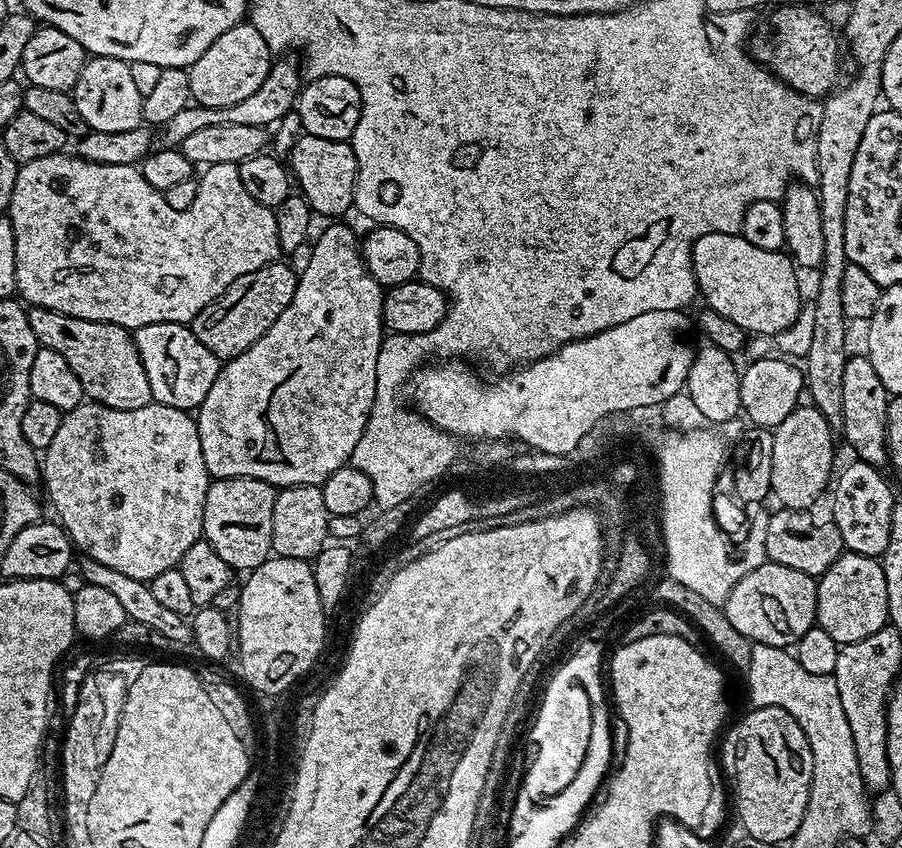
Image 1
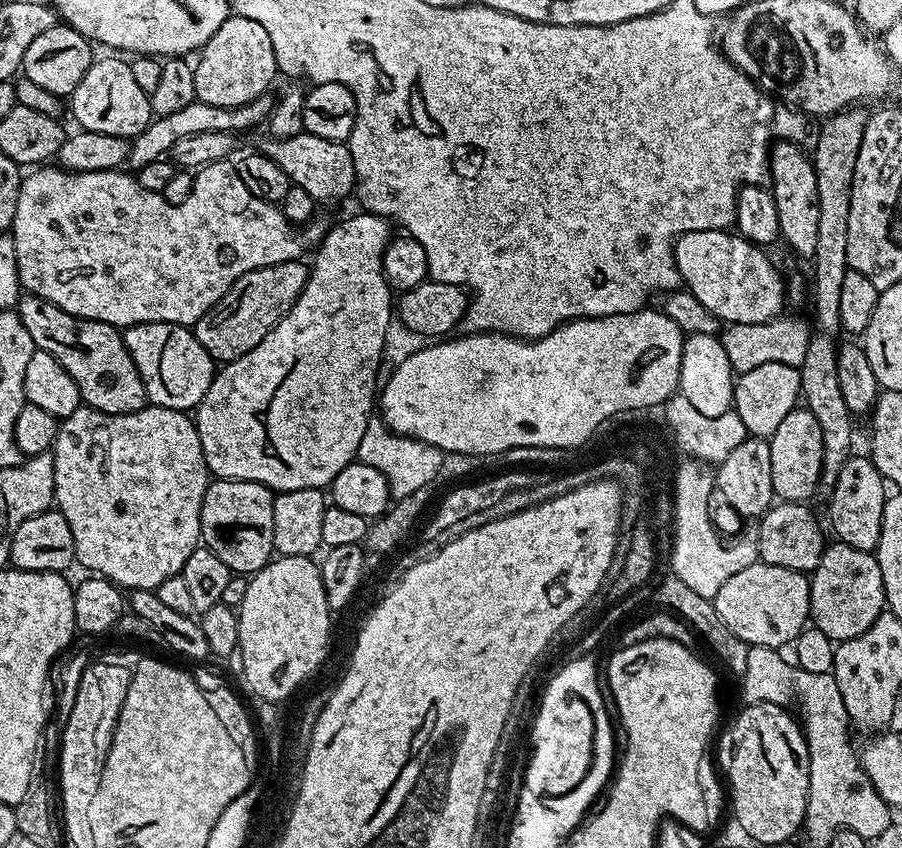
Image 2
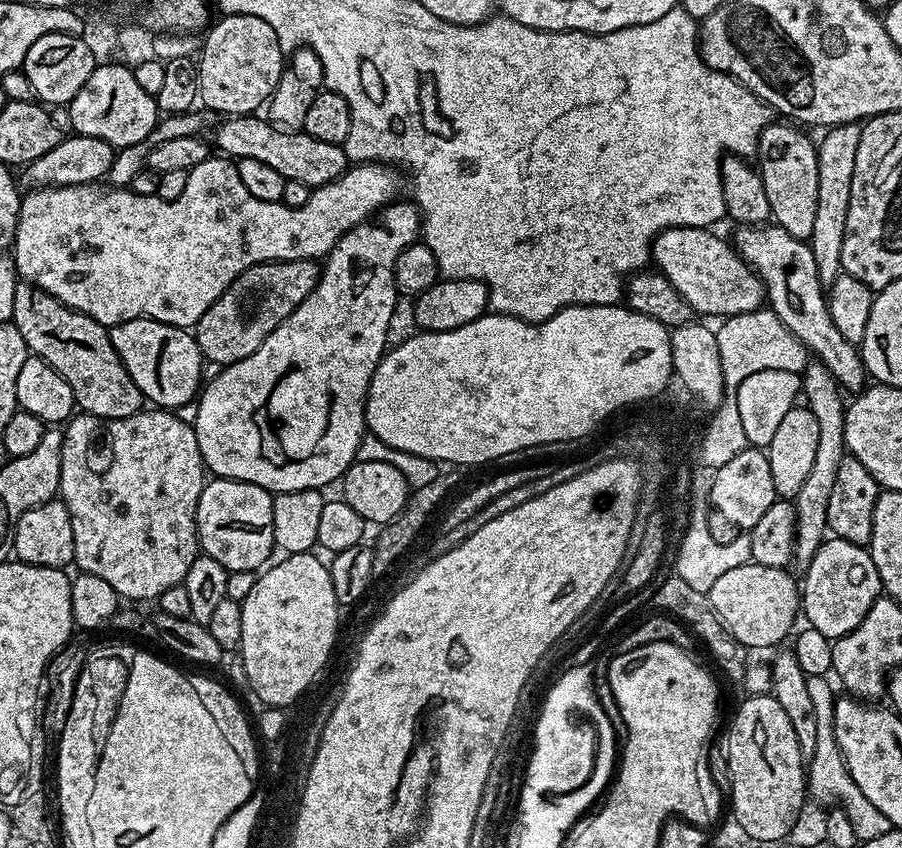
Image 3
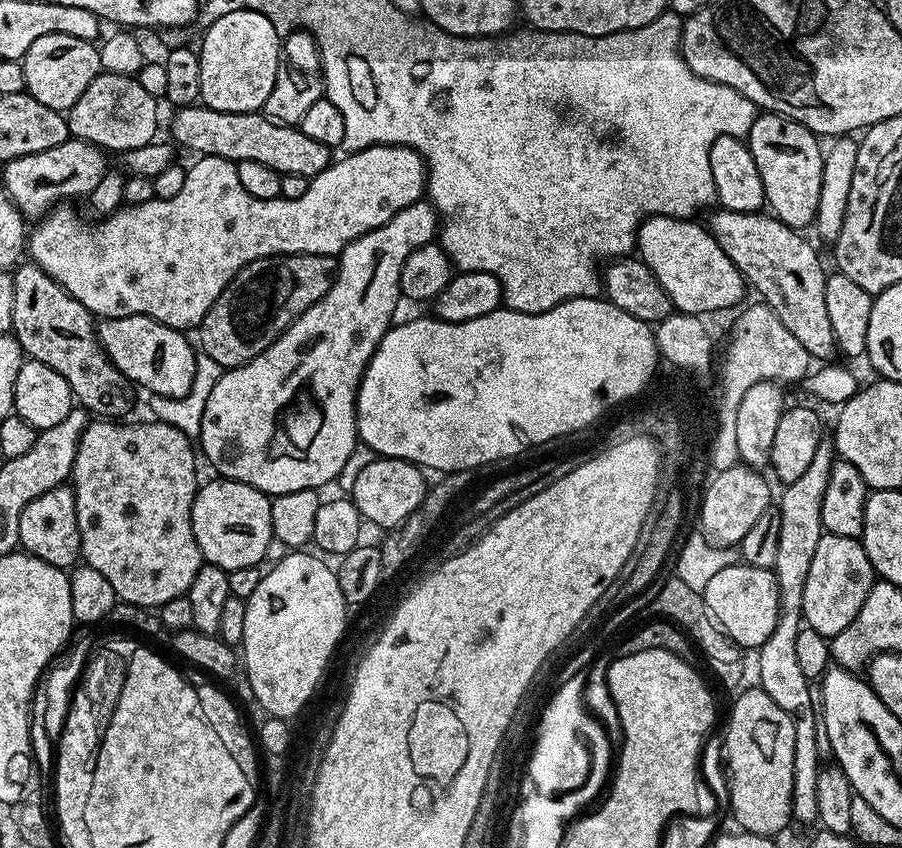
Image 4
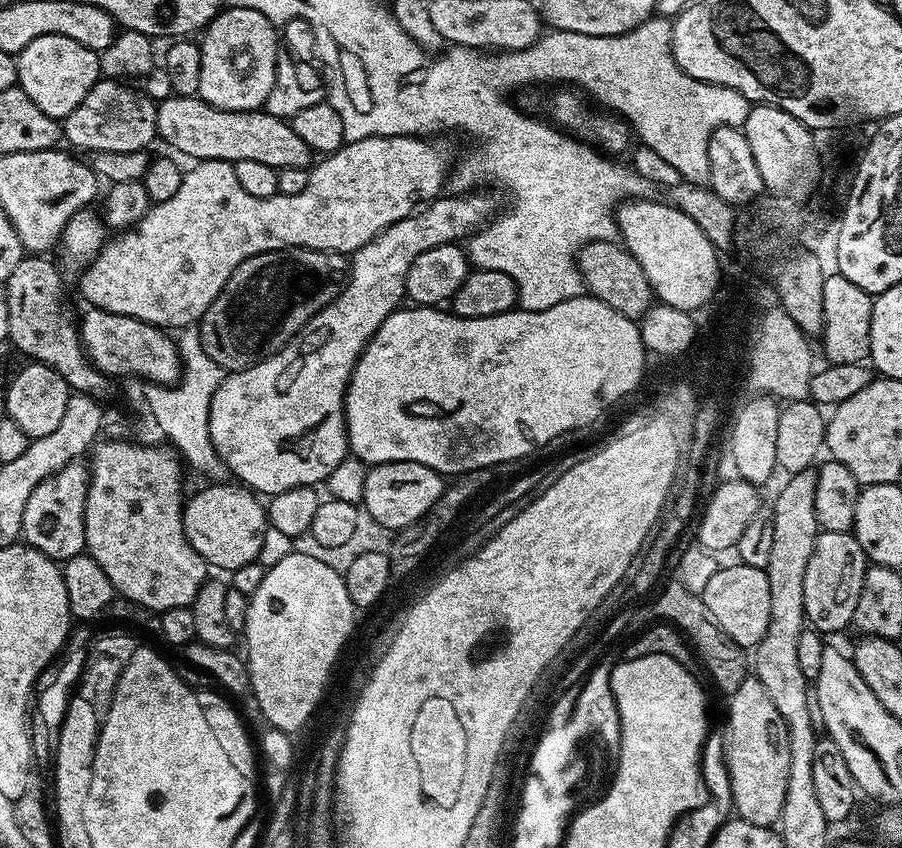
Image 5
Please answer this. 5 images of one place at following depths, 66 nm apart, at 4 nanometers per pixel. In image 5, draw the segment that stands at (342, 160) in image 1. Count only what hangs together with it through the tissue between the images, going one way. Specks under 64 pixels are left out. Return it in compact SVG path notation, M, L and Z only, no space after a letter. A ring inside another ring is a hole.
M173 95L168 100L159 101L156 109L156 130L159 139L165 140L173 153L181 152L184 156L193 156L193 161L201 160L251 160L253 162L266 162L266 166L277 170L282 168L308 168L313 163L314 153L312 149L294 134L291 123L287 119L271 116L265 110L254 112L231 112L215 108L205 100L196 96Z

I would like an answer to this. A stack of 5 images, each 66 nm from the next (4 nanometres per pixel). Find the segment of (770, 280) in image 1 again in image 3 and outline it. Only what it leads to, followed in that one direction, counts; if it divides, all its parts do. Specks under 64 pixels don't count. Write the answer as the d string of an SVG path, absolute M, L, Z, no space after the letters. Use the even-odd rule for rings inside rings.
M668 228L665 232L659 232L655 240L652 241L652 260L654 261L655 267L670 283L672 283L674 290L678 290L678 294L682 294L682 298L688 303L688 305L690 305L693 313L700 315L701 312L704 316L720 316L719 318L727 318L729 316L746 314L747 312L759 309L766 300L764 284L760 281L760 275L758 275L756 271L753 270L753 268L742 259L742 257L740 257L739 252L736 251L735 247L733 247L729 241L727 244L722 237L715 236L714 233L715 231L707 228Z

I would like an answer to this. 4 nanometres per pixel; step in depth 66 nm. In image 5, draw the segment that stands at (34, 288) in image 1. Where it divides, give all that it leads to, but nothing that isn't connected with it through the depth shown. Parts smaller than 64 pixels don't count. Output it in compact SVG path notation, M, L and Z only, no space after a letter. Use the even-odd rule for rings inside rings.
M371 136L361 140L347 141L339 148L337 152L325 155L320 165L308 173L308 185L306 190L300 191L299 194L290 194L289 196L275 195L270 198L254 198L238 183L238 174L234 174L234 163L230 160L201 160L193 163L192 169L187 169L182 178L182 186L178 186L178 191L171 198L166 198L166 202L161 204L152 204L148 213L144 215L132 227L126 228L115 233L116 236L107 241L104 247L100 249L88 265L79 273L80 292L89 301L87 302L93 308L101 308L114 314L122 314L130 318L138 318L147 324L154 324L158 328L165 330L183 330L189 326L195 325L204 317L206 310L210 310L210 302L218 298L222 286L246 262L246 258L254 258L258 254L267 252L277 252L283 248L313 248L323 252L342 252L351 254L357 252L366 242L370 242L382 230L394 226L402 218L406 218L410 213L417 211L421 206L437 199L445 191L446 181L450 176L450 160L448 164L448 152L440 144L431 144L431 139L421 138L418 136Z

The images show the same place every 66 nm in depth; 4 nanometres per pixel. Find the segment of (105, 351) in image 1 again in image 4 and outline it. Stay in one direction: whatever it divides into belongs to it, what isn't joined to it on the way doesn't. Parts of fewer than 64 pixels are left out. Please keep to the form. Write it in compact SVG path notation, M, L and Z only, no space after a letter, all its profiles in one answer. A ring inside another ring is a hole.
M24 262L12 272L14 282L14 318L11 335L22 346L25 357L46 362L70 386L75 403L96 418L124 418L130 412L133 385L110 362L96 337L97 321L58 282L54 282L37 264Z

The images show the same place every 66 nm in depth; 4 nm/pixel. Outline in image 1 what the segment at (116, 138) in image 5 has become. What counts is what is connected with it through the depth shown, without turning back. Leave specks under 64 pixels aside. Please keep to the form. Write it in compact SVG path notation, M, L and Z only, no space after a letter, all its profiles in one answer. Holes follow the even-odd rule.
M92 56L78 74L78 82L71 88L74 102L86 118L86 126L94 132L118 134L122 130L134 130L141 127L144 115L144 98L138 94L130 75L127 60L109 56Z

